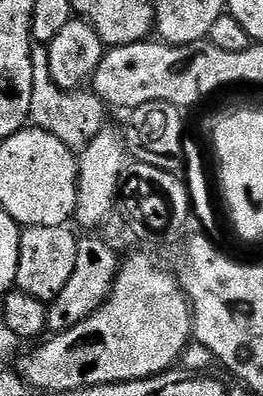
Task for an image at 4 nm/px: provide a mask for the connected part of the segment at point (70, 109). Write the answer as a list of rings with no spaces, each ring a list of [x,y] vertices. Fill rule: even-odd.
[[[32,44],[30,62],[33,63],[33,90],[29,123],[34,128],[56,135],[72,149],[82,150],[107,127],[108,106],[93,91],[76,93],[57,87],[49,70],[48,44]]]

